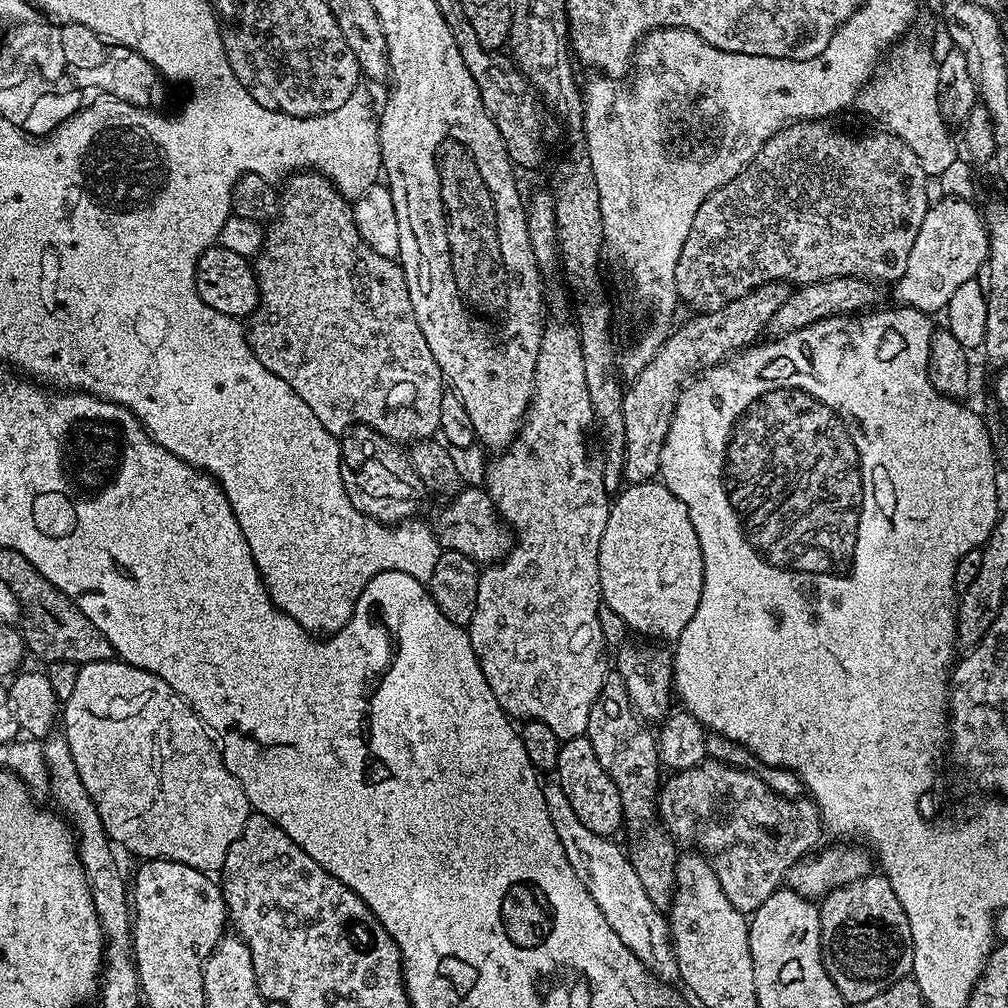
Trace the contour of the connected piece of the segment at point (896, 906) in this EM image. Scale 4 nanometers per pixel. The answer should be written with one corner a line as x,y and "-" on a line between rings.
869,874
861,880
833,888
819,901
820,957
828,977
838,986
845,1005
857,1006
876,994
882,994
891,984
905,979
912,971
912,935
906,910
883,874

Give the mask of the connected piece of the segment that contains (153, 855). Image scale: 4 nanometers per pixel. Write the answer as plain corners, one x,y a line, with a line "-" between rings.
119,658
79,665
74,690
70,693
70,698
62,704
62,734
68,740
70,754
74,754
74,766
78,766
78,778
82,778
82,786
86,786
86,794
90,794
98,810
98,818
102,818
102,826
113,845
133,852
134,855
140,856
141,861
173,860
182,862
186,866
194,866
194,870
209,874
219,873
223,869
230,846
234,846
234,842
246,826
250,815
250,805
242,786
234,778
234,774
226,770
224,757
217,741
204,727
196,711
171,686
162,682
162,678
141,668
130,666

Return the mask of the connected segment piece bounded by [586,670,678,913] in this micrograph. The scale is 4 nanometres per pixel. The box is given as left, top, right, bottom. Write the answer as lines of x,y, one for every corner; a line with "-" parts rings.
609,671
602,690
590,710
587,738
602,762
602,770
610,774
614,786
618,786
618,798
624,811
623,827
632,835
630,859
634,871
642,881
650,902
659,912
667,913
672,907
676,889
676,862
678,844
658,823
658,797
662,787
662,765
656,753
656,736
632,707
626,686
620,673

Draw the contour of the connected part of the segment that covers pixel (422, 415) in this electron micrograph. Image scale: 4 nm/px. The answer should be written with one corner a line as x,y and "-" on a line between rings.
301,170
288,182
289,184
282,188
280,215
271,221
264,237
264,247
254,260
260,304
246,324
248,345
253,354
258,358
258,362
262,362
262,366
266,366
266,370
270,370
270,374
278,374
278,378
282,378
282,382
286,382
286,386
290,386
290,390
294,390
294,394
298,394
298,398
302,398
302,402
306,402
306,406
314,410
314,418
318,418
322,426
326,426
331,436
340,438
349,428
363,426
373,428
387,440
395,440
401,446
435,437
440,431
439,419
442,398
446,393
446,381
438,362
434,362
434,354
430,354
430,346
426,346
426,338
422,338
422,330
418,330
418,318
414,318
414,306
410,306
410,290
406,286
406,278
399,263
386,259
382,254
374,254
374,250
365,246
352,217
352,204
332,181
315,170

